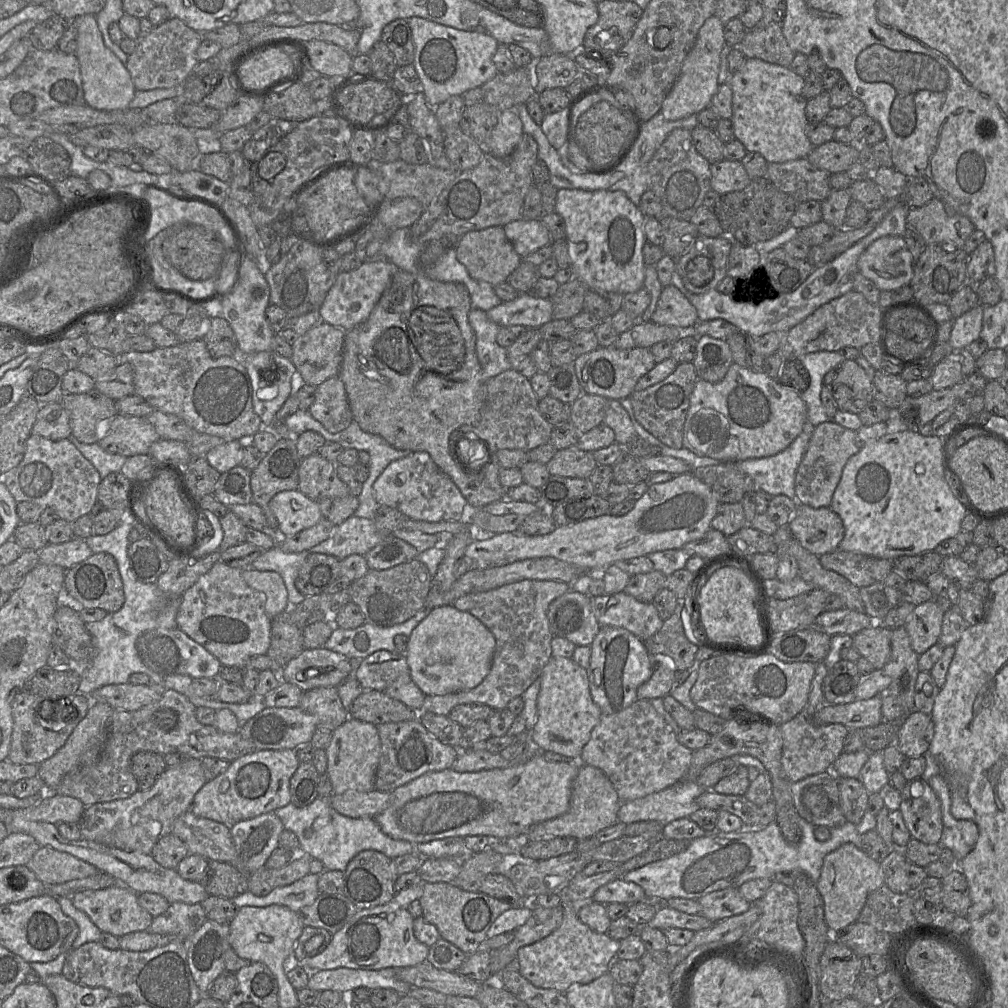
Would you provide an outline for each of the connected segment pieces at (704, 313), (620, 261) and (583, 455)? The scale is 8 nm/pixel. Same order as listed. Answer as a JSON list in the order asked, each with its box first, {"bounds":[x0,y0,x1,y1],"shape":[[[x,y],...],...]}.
[{"bounds":[671,202,909,337],"shape":[[[902,202],[895,206],[872,232],[826,265],[815,268],[810,276],[796,290],[790,293],[777,295],[776,292],[769,299],[763,298],[758,302],[740,298],[739,295],[723,294],[717,290],[710,290],[702,294],[693,294],[684,287],[676,270],[672,274],[671,285],[675,286],[696,308],[699,322],[724,319],[736,326],[737,330],[751,337],[761,337],[766,333],[774,331],[788,332],[822,305],[854,290],[853,281],[855,274],[858,272],[857,262],[859,257],[874,241],[881,237],[903,237],[907,229],[907,214],[909,209]]]},{"bounds":[555,189,646,295],"shape":[[[559,189],[556,194],[555,213],[562,217],[565,224],[565,240],[571,249],[575,279],[580,280],[588,290],[600,294],[625,295],[643,288],[645,263],[642,250],[646,243],[643,225],[646,217],[623,192]]]},{"bounds":[546,446,597,479],"shape":[[[570,446],[557,450],[546,467],[550,475],[588,479],[597,465],[593,452]]]}]

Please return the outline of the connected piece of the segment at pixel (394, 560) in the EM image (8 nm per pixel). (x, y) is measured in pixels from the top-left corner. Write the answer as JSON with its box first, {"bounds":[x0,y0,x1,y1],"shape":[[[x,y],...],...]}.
{"bounds":[365,535,417,570],"shape":[[[393,535],[384,537],[378,545],[365,555],[369,569],[386,570],[416,559],[417,549],[408,542]]]}

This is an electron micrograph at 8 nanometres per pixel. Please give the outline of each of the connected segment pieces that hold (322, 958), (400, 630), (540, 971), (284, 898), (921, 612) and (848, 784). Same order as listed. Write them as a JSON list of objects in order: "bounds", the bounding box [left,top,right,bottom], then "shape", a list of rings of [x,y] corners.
[{"bounds":[294,902,429,972],"shape":[[[392,902],[360,909],[340,930],[332,934],[323,952],[294,963],[299,963],[310,972],[341,967],[379,970],[416,966],[426,961],[429,947],[415,938],[413,922],[414,918],[406,908]]]},{"bounds":[324,608,428,659],"shape":[[[424,608],[405,622],[393,626],[377,626],[365,622],[354,629],[334,627],[324,648],[341,653],[349,659],[364,659],[378,650],[396,653],[394,636],[403,634],[409,637],[413,629],[426,617],[428,611]]]},{"bounds":[518,905,619,991],"shape":[[[562,905],[564,917],[560,926],[541,940],[518,950],[519,973],[534,986],[565,991],[572,984],[588,984],[608,972],[616,959],[619,941],[598,933],[581,922],[574,907]]]},{"bounds":[231,874,319,912],"shape":[[[308,874],[294,883],[275,887],[266,896],[258,897],[247,891],[231,899],[237,908],[245,906],[266,907],[273,904],[286,906],[298,912],[301,908],[314,903],[319,896],[319,874]]]},{"bounds":[904,600,944,655],"shape":[[[932,600],[915,606],[904,628],[917,655],[925,653],[938,643],[943,615],[944,612]]]},{"bounds":[839,778,869,822],"shape":[[[858,778],[839,779],[839,791],[843,813],[848,822],[861,822],[868,808],[869,793]]]}]

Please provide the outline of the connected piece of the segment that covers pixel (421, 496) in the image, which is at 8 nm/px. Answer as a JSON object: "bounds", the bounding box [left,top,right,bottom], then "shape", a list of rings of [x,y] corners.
{"bounds":[373,452,467,522],"shape":[[[410,452],[392,461],[376,479],[373,491],[379,506],[395,508],[413,520],[440,522],[463,521],[467,518],[465,497],[426,452]]]}

